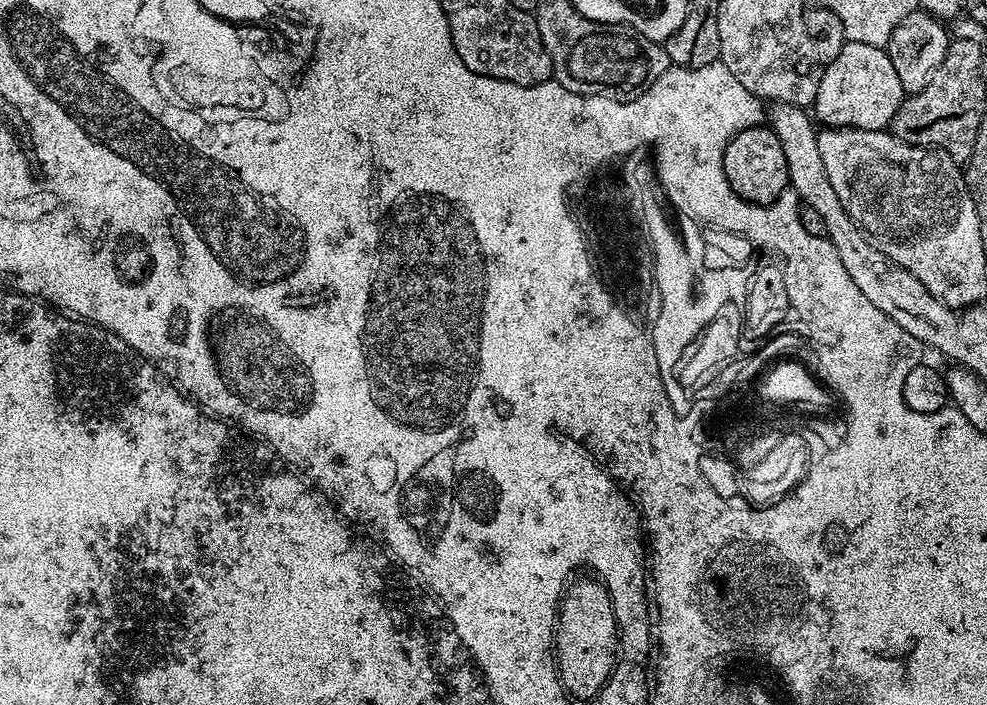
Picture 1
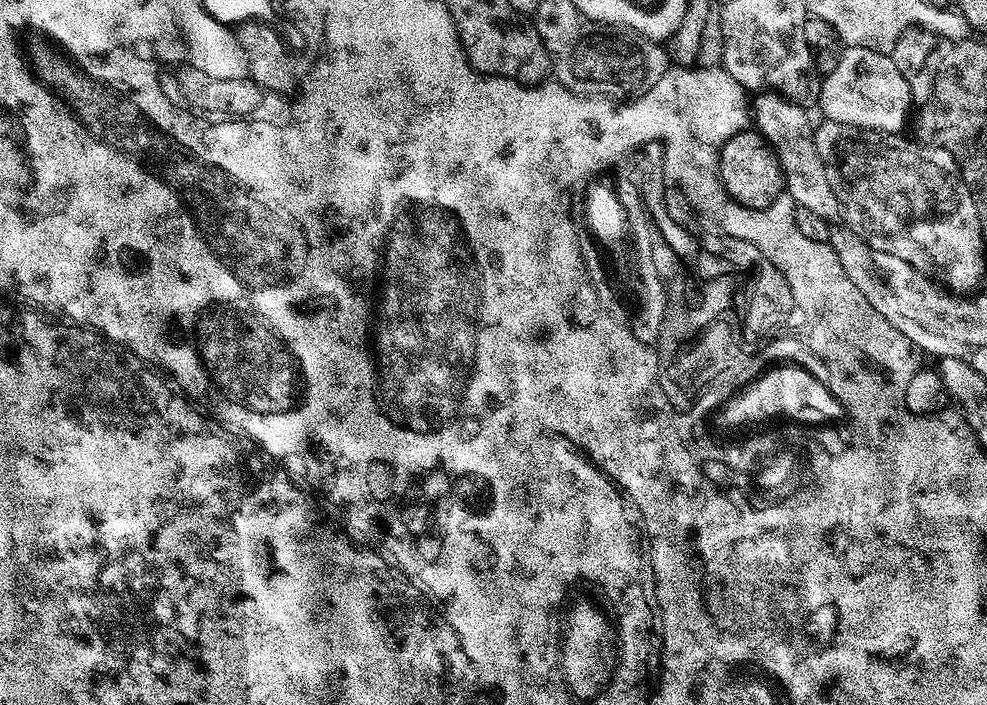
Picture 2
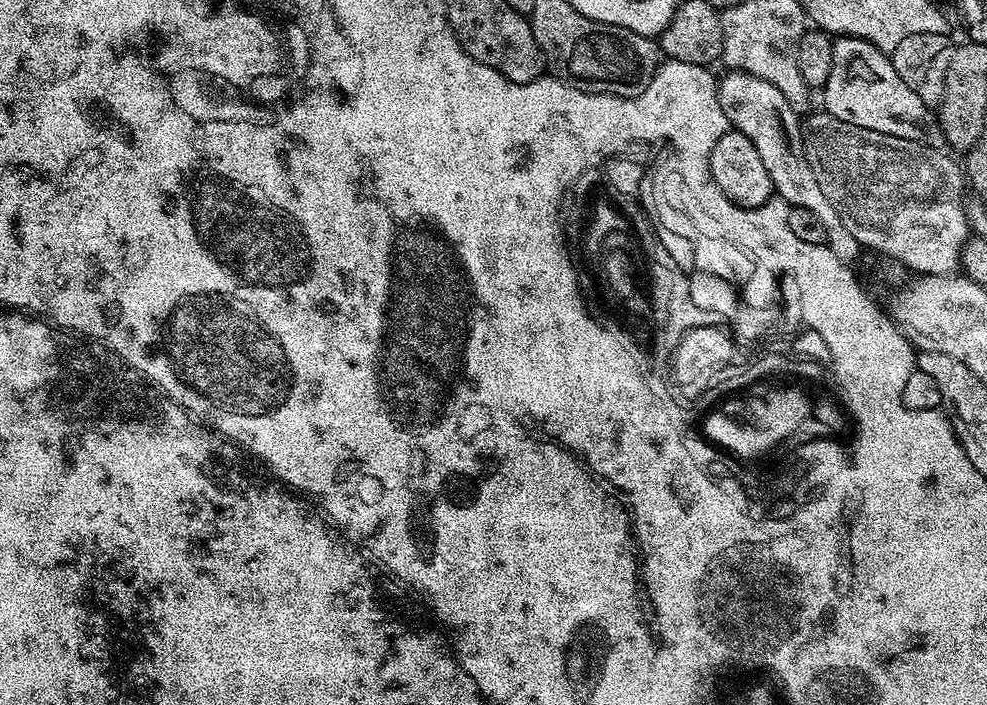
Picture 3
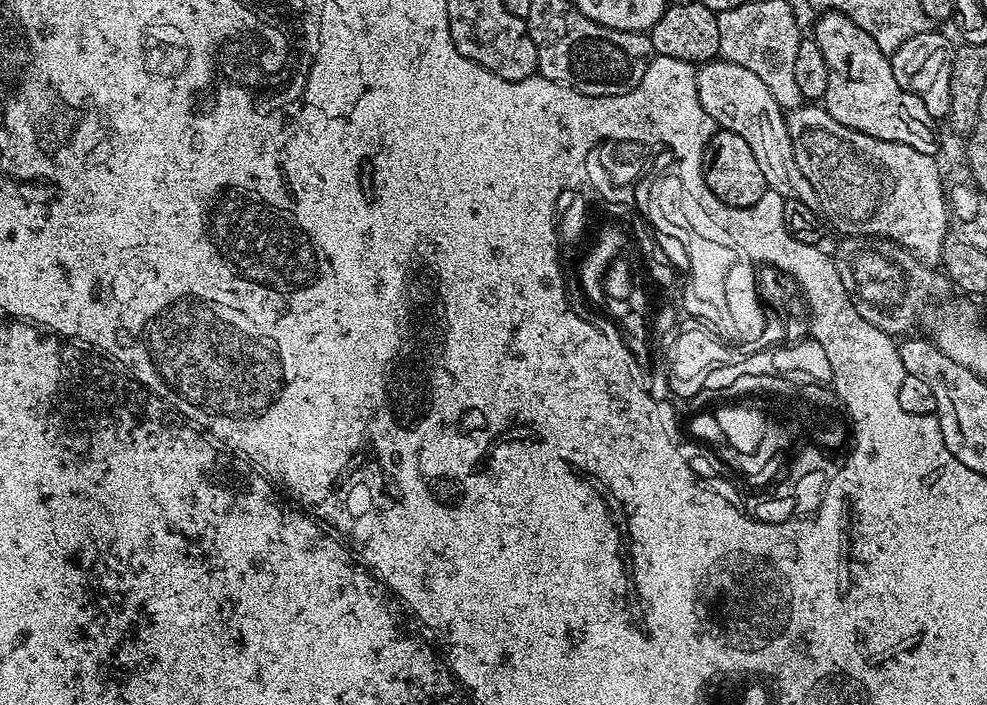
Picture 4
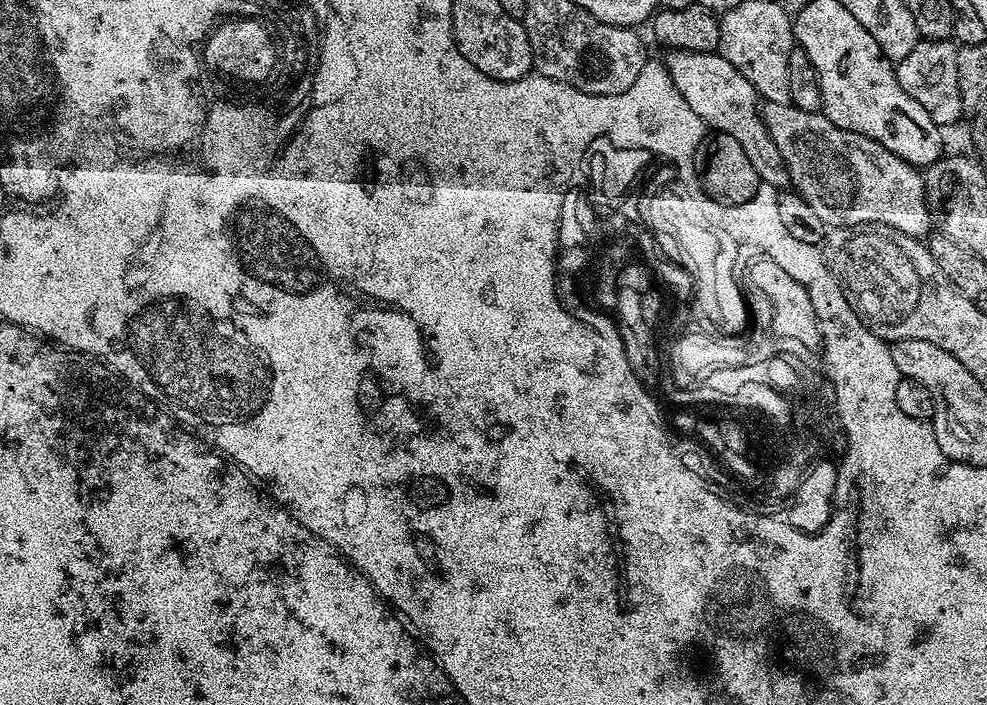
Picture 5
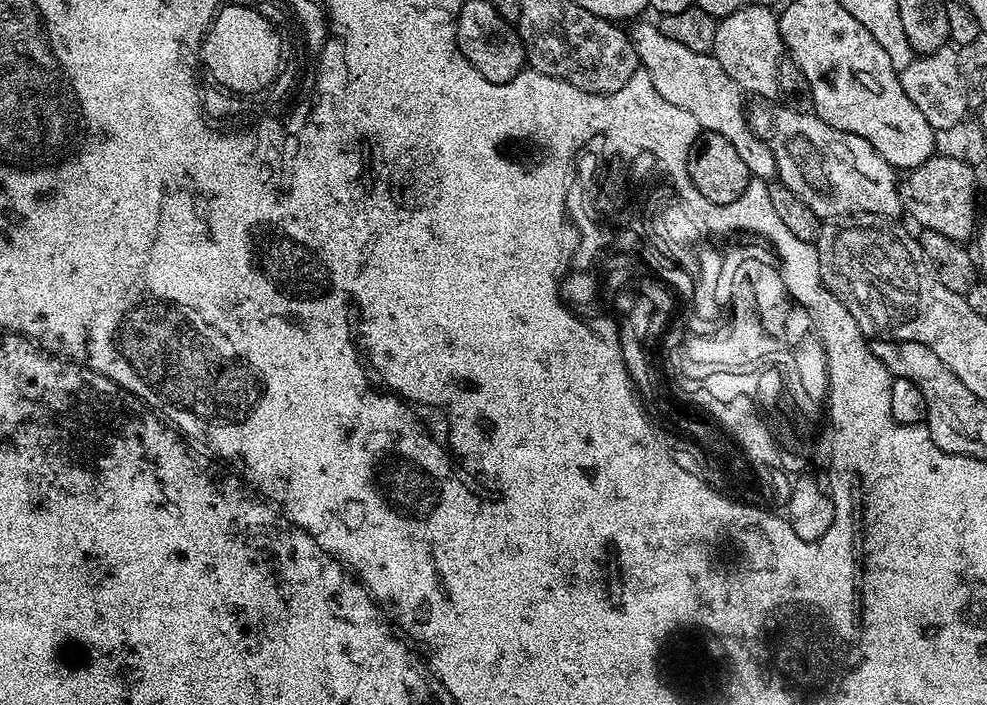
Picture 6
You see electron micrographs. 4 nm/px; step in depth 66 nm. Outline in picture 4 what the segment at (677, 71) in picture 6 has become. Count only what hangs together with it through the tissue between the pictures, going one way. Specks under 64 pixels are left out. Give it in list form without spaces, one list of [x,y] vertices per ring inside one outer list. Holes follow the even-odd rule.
[[[717,58],[707,64],[699,65],[696,72],[696,89],[698,102],[702,102],[702,110],[710,114],[710,118],[723,131],[742,134],[754,159],[762,170],[762,178],[766,178],[769,189],[777,197],[784,200],[806,202],[806,206],[816,208],[816,195],[810,182],[806,182],[806,174],[798,170],[798,162],[794,162],[794,146],[790,142],[788,122],[785,109],[766,90],[766,82],[758,78],[758,74],[746,70],[746,66],[738,66],[734,62]]]

